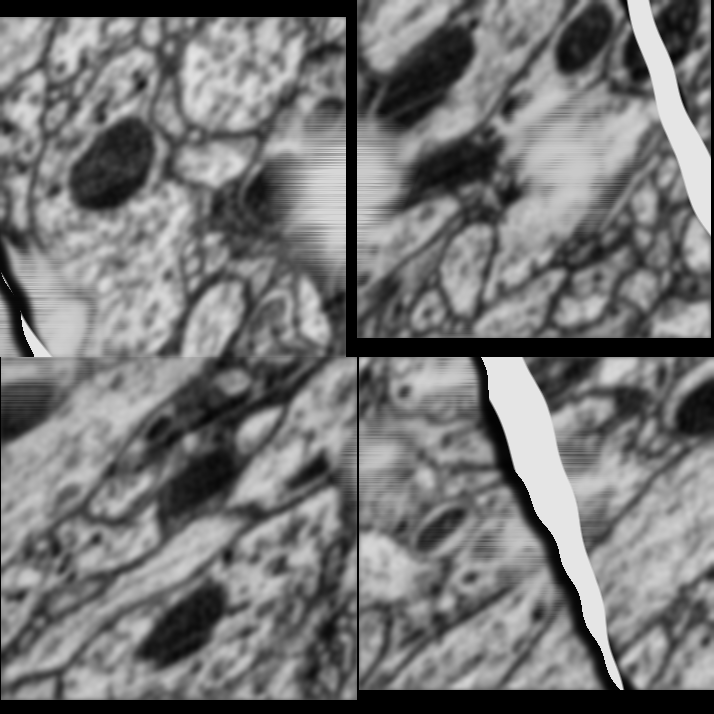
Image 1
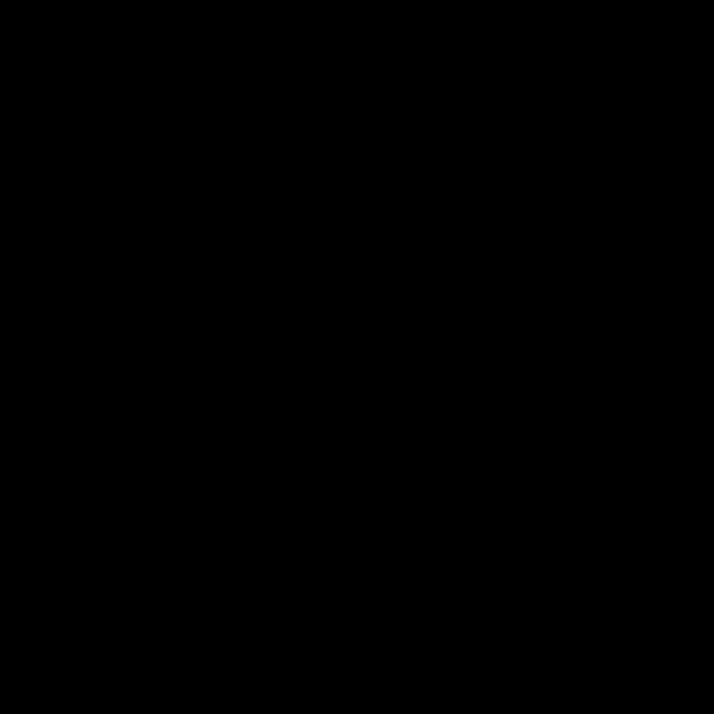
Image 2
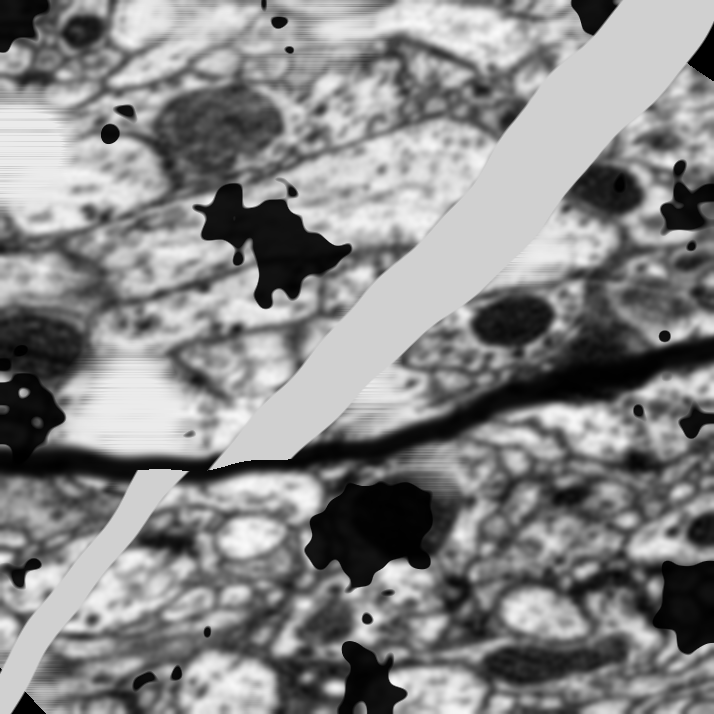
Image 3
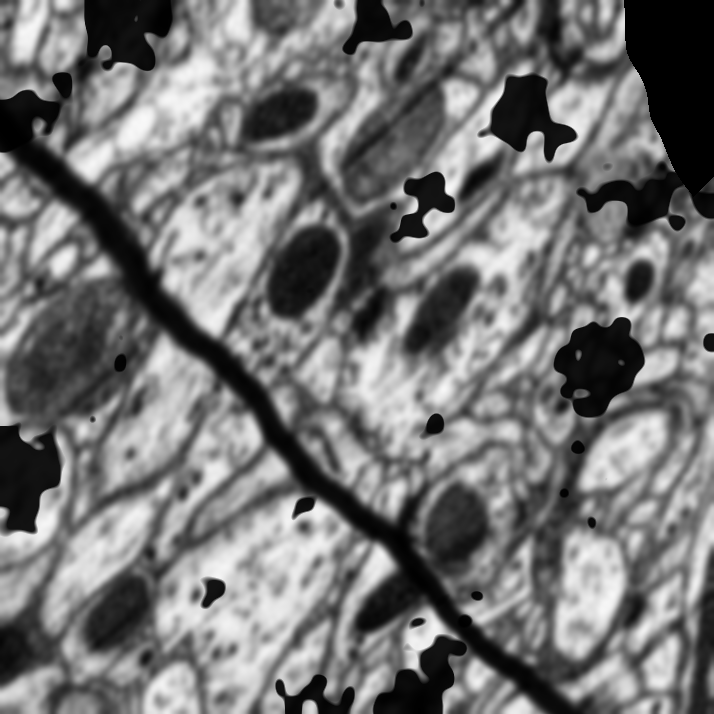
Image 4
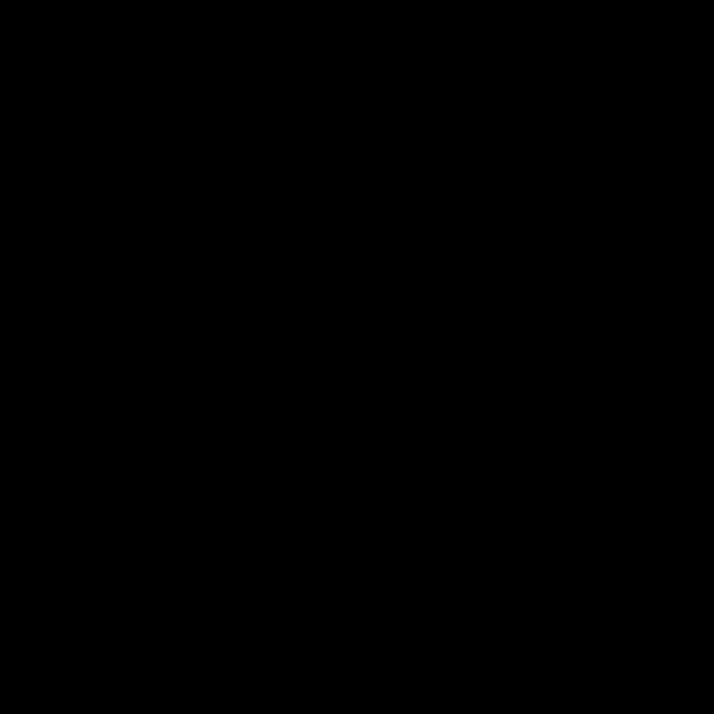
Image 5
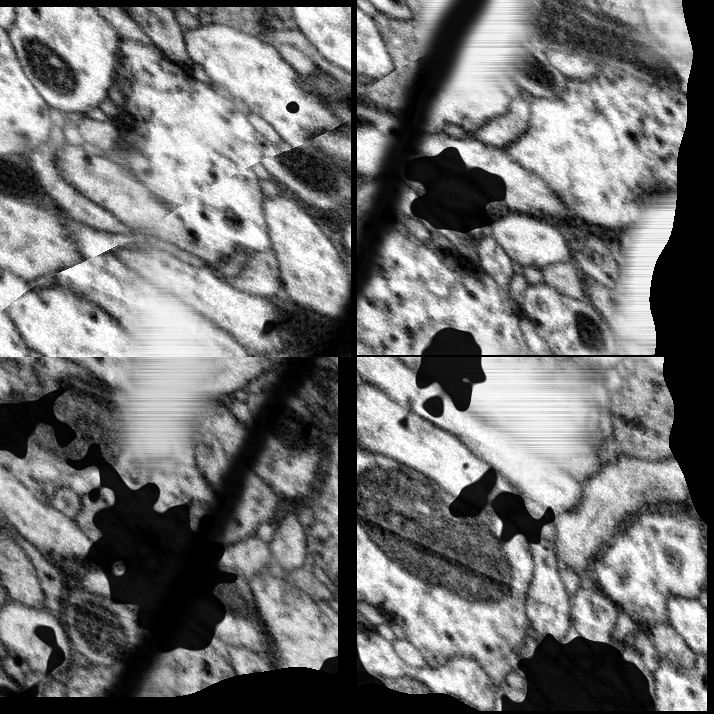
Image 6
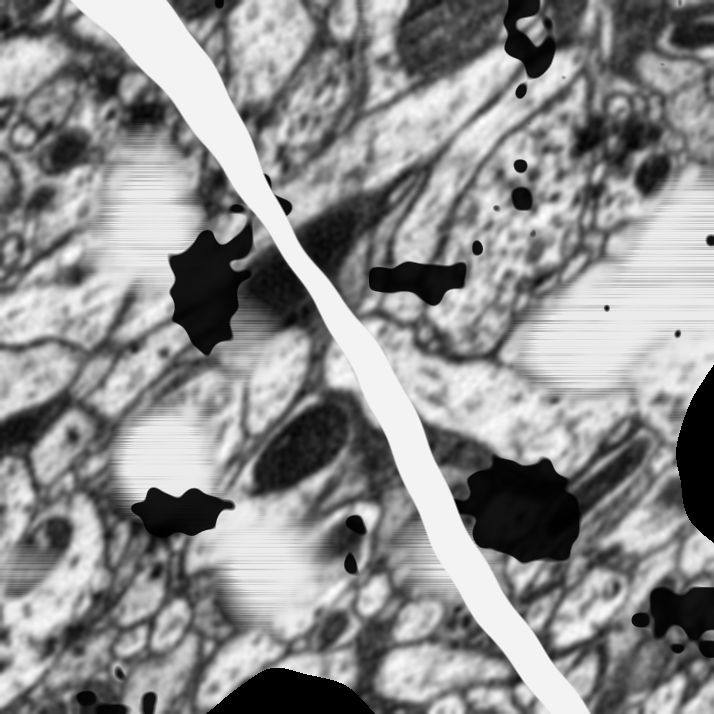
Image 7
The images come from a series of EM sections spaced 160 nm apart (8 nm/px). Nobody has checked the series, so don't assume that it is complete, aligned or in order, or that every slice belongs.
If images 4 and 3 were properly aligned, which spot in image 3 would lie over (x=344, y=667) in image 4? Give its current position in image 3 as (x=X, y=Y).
(x=177, y=498)

